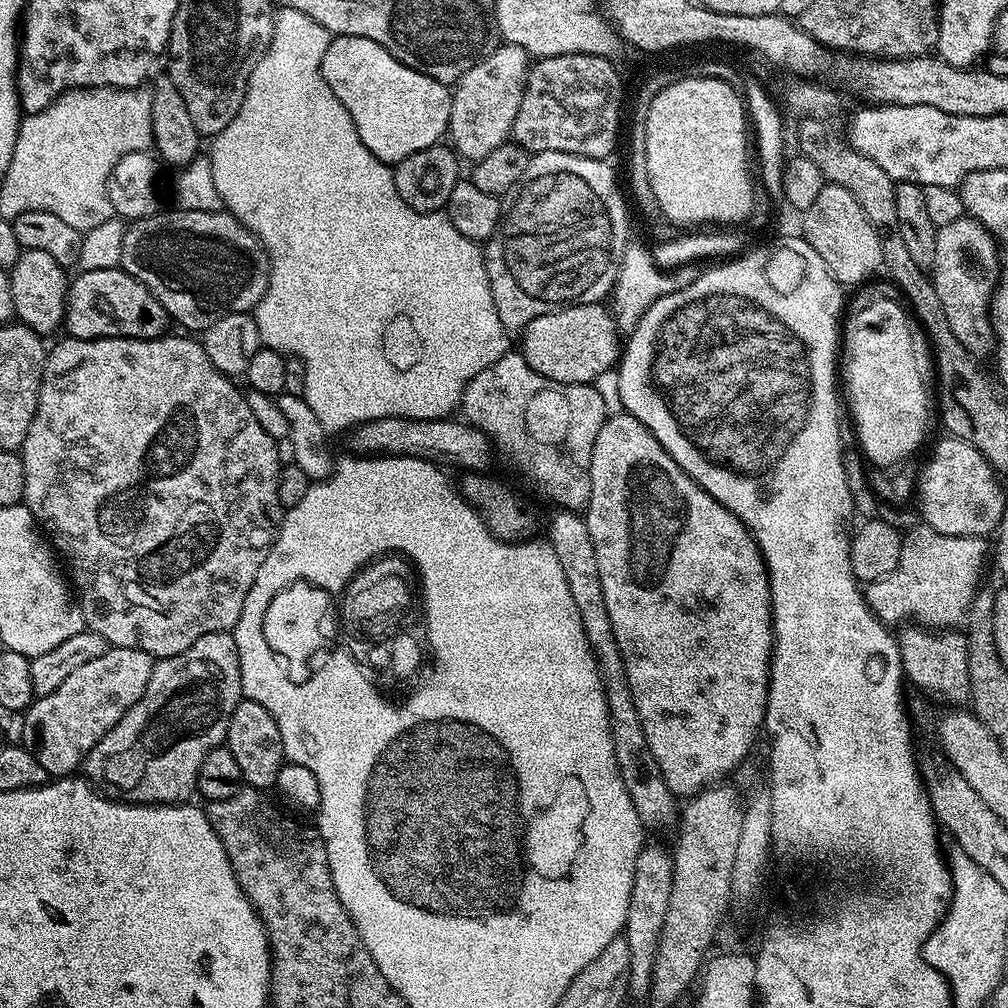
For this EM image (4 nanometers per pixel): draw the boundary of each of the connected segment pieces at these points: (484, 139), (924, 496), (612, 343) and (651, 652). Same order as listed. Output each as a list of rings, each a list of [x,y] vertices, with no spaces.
[[[501,43],[456,81],[451,89],[452,105],[447,135],[461,161],[481,160],[486,158],[486,154],[498,150],[498,146],[509,143],[514,118],[518,118],[518,106],[522,106],[529,67],[530,57],[522,46]]]
[[[944,438],[940,445],[932,452],[932,457],[924,464],[924,472],[922,468],[922,475],[918,480],[918,500],[920,496],[920,508],[924,511],[923,523],[929,528],[938,530],[942,534],[950,534],[951,536],[984,536],[985,534],[995,533],[996,527],[1000,525],[1000,519],[1002,514],[1006,510],[1006,504],[1004,504],[1004,488],[999,484],[996,479],[998,479],[998,473],[995,468],[989,464],[988,459],[985,458],[983,454],[980,453],[977,448],[970,446],[964,440],[958,440],[955,438]]]
[[[600,302],[569,304],[556,312],[542,314],[526,325],[521,336],[524,337],[521,338],[518,348],[526,363],[548,380],[563,384],[592,384],[604,372],[613,371],[622,355],[622,333],[617,328],[616,321],[612,319],[611,311]]]
[[[623,410],[609,415],[604,421],[602,430],[598,430],[598,438],[594,438],[594,450],[590,458],[590,498],[583,519],[590,530],[590,542],[594,542],[594,554],[598,554],[598,578],[602,578],[602,595],[606,598],[606,610],[610,614],[610,626],[614,626],[614,638],[618,638],[618,650],[624,659],[624,669],[632,687],[634,706],[638,706],[638,718],[642,718],[642,730],[646,730],[646,742],[650,742],[650,750],[654,753],[654,762],[658,762],[660,776],[666,782],[666,786],[672,792],[673,797],[691,798],[699,794],[704,788],[711,788],[713,784],[727,781],[731,777],[728,775],[747,758],[748,751],[751,750],[752,743],[756,740],[756,731],[761,731],[764,728],[764,715],[766,714],[766,702],[768,701],[768,679],[772,669],[772,646],[774,643],[772,635],[772,595],[770,594],[770,582],[768,581],[768,566],[764,563],[764,556],[760,553],[760,547],[756,545],[756,539],[748,533],[746,525],[733,512],[726,510],[726,506],[722,506],[722,502],[718,502],[706,490],[702,490],[702,486],[698,486],[698,482],[694,482],[694,478],[690,478],[690,474],[686,474],[686,470],[682,470],[682,466],[678,466],[674,462],[674,458],[670,458],[670,454],[666,454],[666,450],[662,450],[658,438],[654,438],[654,434],[650,434],[650,430],[646,430],[646,426],[638,418],[634,418],[629,412]]]

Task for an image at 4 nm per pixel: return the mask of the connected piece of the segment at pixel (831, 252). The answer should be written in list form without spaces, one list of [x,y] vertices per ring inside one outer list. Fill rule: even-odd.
[[[825,183],[822,194],[814,198],[814,206],[810,206],[802,214],[804,220],[803,239],[807,240],[818,258],[826,262],[832,276],[841,286],[860,284],[868,280],[877,271],[881,271],[882,246],[878,242],[878,234],[874,226],[866,218],[862,206],[854,202],[854,194],[850,190],[842,190],[842,186]]]

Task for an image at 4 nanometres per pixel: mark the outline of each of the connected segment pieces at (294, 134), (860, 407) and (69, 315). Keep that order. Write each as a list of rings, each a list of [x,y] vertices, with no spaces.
[[[280,8],[275,13],[270,46],[252,67],[242,106],[236,117],[211,141],[212,164],[207,160],[207,155],[201,154],[175,173],[176,181],[172,184],[172,192],[176,195],[174,204],[176,208],[203,208],[210,212],[225,208],[260,239],[260,245],[268,253],[270,265],[268,289],[254,309],[260,343],[263,347],[273,348],[275,352],[283,352],[285,357],[296,357],[304,363],[302,397],[310,410],[314,410],[314,418],[322,422],[325,433],[347,433],[376,419],[448,418],[461,403],[464,385],[486,370],[486,366],[494,366],[498,358],[509,352],[510,332],[498,318],[498,310],[494,310],[494,294],[490,294],[484,248],[477,241],[466,238],[466,234],[461,234],[443,211],[419,212],[402,202],[394,186],[393,169],[374,158],[374,154],[366,150],[362,138],[358,138],[358,130],[346,106],[338,102],[334,90],[330,90],[320,73],[320,59],[326,52],[326,46],[330,46],[332,37],[326,26],[318,26],[318,22],[314,22],[310,14],[302,14],[302,10]]]
[[[872,300],[856,316],[852,324],[852,336],[843,337],[842,352],[848,355],[848,400],[852,403],[851,419],[854,421],[854,431],[858,441],[858,448],[869,465],[887,466],[889,464],[905,463],[920,448],[924,440],[924,431],[928,428],[928,392],[924,389],[924,376],[920,373],[920,364],[916,361],[916,344],[912,341],[912,328],[908,325],[909,313],[903,303],[895,304],[892,300]]]
[[[99,268],[81,271],[80,277],[68,285],[68,301],[64,307],[63,331],[74,340],[102,338],[138,338],[153,340],[169,331],[170,317],[142,282],[126,274],[123,268]]]

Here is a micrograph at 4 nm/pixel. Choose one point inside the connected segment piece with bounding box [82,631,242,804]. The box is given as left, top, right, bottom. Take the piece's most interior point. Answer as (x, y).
(152, 755)

